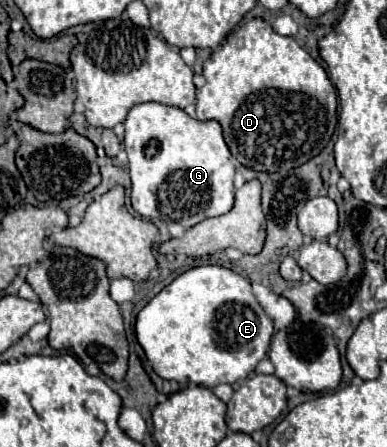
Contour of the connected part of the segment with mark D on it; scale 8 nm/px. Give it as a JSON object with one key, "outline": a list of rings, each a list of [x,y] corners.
{"outline":[[[253,18],[235,28],[203,64],[203,76],[205,86],[197,92],[197,118],[217,120],[223,126],[223,138],[231,154],[251,170],[287,174],[315,158],[333,136],[337,124],[337,92],[325,70],[297,44],[295,38],[273,32],[271,24],[261,18]]]}

